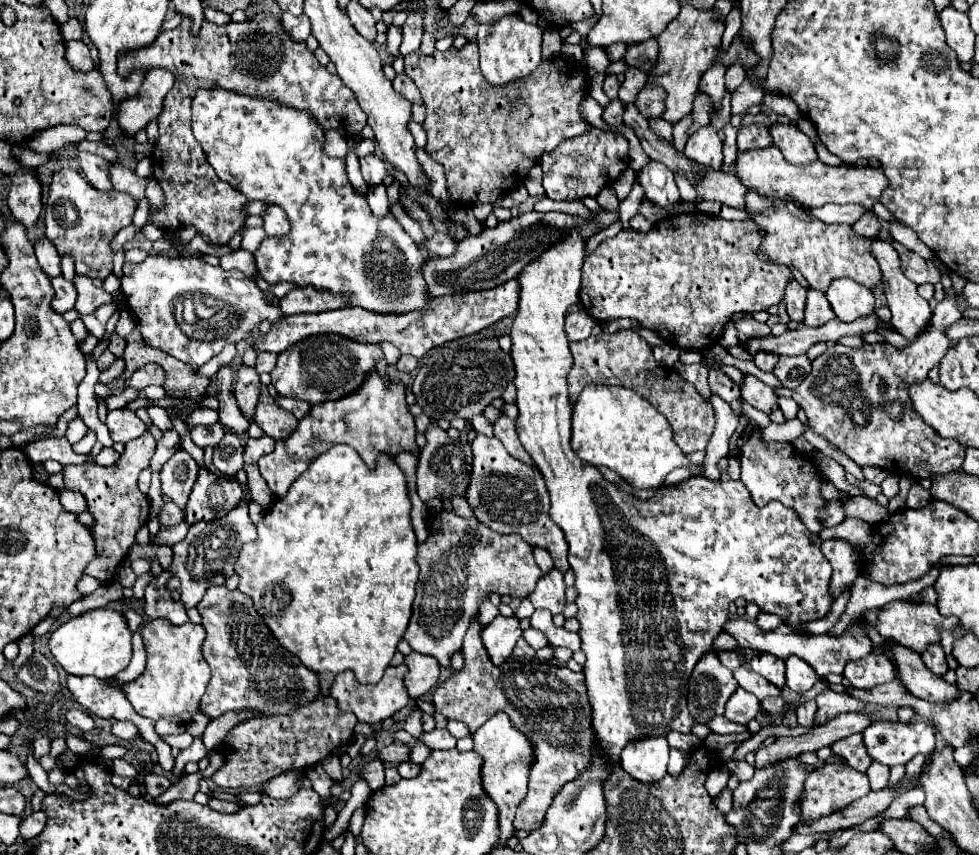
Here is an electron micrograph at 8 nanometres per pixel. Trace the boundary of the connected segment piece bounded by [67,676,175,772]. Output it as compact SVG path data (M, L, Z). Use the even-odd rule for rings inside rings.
M67 676L67 686L69 686L73 698L75 698L85 710L93 712L95 716L101 716L101 718L115 718L115 720L129 720L129 722L133 722L133 724L139 728L141 736L143 736L147 742L151 742L151 744L155 746L155 750L157 750L157 754L159 754L159 764L161 764L161 768L163 768L165 772L173 772L175 758L173 758L173 754L171 754L169 744L165 744L165 742L157 736L157 732L155 732L155 722L153 722L153 720L147 720L147 718L139 716L139 714L131 708L131 704L125 700L125 694L123 694L121 690L111 688L109 682L101 682L101 680L91 678L91 676Z

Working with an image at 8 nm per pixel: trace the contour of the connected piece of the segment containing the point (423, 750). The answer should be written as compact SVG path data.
M417 740L417 744L413 744L413 746L415 746L415 748L411 750L411 758L409 758L409 760L415 762L415 764L423 764L423 760L429 756L431 750L429 750L427 746L423 746L419 740Z

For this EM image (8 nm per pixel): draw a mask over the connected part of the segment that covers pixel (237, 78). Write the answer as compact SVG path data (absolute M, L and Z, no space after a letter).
M261 14L255 20L241 24L231 22L227 26L217 26L207 20L197 36L191 36L189 26L191 24L183 20L175 30L161 32L155 44L121 53L117 71L127 77L134 70L163 68L175 76L175 86L169 90L163 112L157 118L159 138L151 156L153 162L163 162L157 166L155 178L165 192L165 208L151 216L149 222L167 232L195 226L201 236L225 246L243 226L243 208L249 204L249 198L215 176L201 144L191 132L191 100L199 88L229 88L239 94L277 100L297 110L309 110L323 130L335 128L343 136L359 134L367 124L367 116L343 80L329 74L307 50L305 42L293 42L277 18Z

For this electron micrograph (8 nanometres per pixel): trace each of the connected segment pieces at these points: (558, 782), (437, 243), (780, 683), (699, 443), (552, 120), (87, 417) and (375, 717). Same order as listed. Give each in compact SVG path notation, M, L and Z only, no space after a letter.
M477 618L463 640L465 668L455 672L433 694L435 712L441 712L447 720L459 720L475 732L495 712L505 712L515 728L519 728L535 748L535 764L529 776L529 792L517 808L515 830L533 832L543 824L543 816L551 806L551 798L563 788L567 780L579 776L589 766L591 744L595 734L591 732L591 706L587 700L587 688L581 672L571 672L567 666L553 666L541 662L517 662L509 660L501 666L491 664L487 650L481 642L481 628Z
M439 228L433 238L429 238L429 240L425 238L425 244L423 244L423 246L425 246L427 250L439 254L439 256L451 256L451 254L455 252L455 248L457 248L457 242L451 240L451 238L443 232L443 228Z
M757 654L757 656L751 658L749 666L751 666L753 672L761 674L763 678L767 678L777 688L783 688L785 686L785 662L779 660L777 656Z
M621 330L615 334L603 332L599 336L589 336L581 342L571 342L571 354L575 358L567 378L571 404L587 384L617 384L623 388L631 388L647 402L651 402L657 412L661 412L669 420L673 428L673 440L685 454L705 450L715 426L713 406L705 402L697 394L697 390L673 368L659 366L651 354L651 346L641 340L633 330Z
M469 42L461 50L449 48L447 52L433 52L431 56L411 52L405 56L405 74L417 84L423 96L427 108L423 122L423 128L427 132L425 152L445 168L451 206L471 206L477 200L493 204L513 186L523 182L527 172L541 160L543 152L549 152L559 146L559 142L575 138L577 134L583 134L591 128L579 112L579 104L587 96L589 80L587 70L581 64L565 64L559 58L549 60L543 62L529 78L493 88L487 84L479 70L477 44Z
M87 354L85 356L85 362L87 362L87 376L83 378L83 382L79 384L79 418L85 422L85 426L89 430L95 432L97 436L97 442L101 442L103 446L111 448L113 442L109 438L109 432L107 432L107 426L97 418L97 394L95 394L95 384L99 380L99 368L95 364L95 358L93 354Z
M401 664L401 666L389 666L385 670L383 678L377 684L363 686L363 684L357 684L353 680L353 672L351 670L345 670L345 672L341 672L341 674L335 676L333 686L331 686L331 696L337 700L339 710L353 712L359 722L365 722L365 724L381 724L385 718L393 716L397 710L401 710L409 702L407 688L403 684L405 672L407 672L407 666L405 664Z

